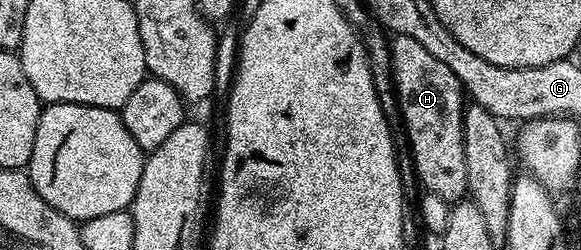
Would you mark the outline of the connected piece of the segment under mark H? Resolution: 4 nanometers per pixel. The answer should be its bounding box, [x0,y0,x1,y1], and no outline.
[391,36,468,202]

